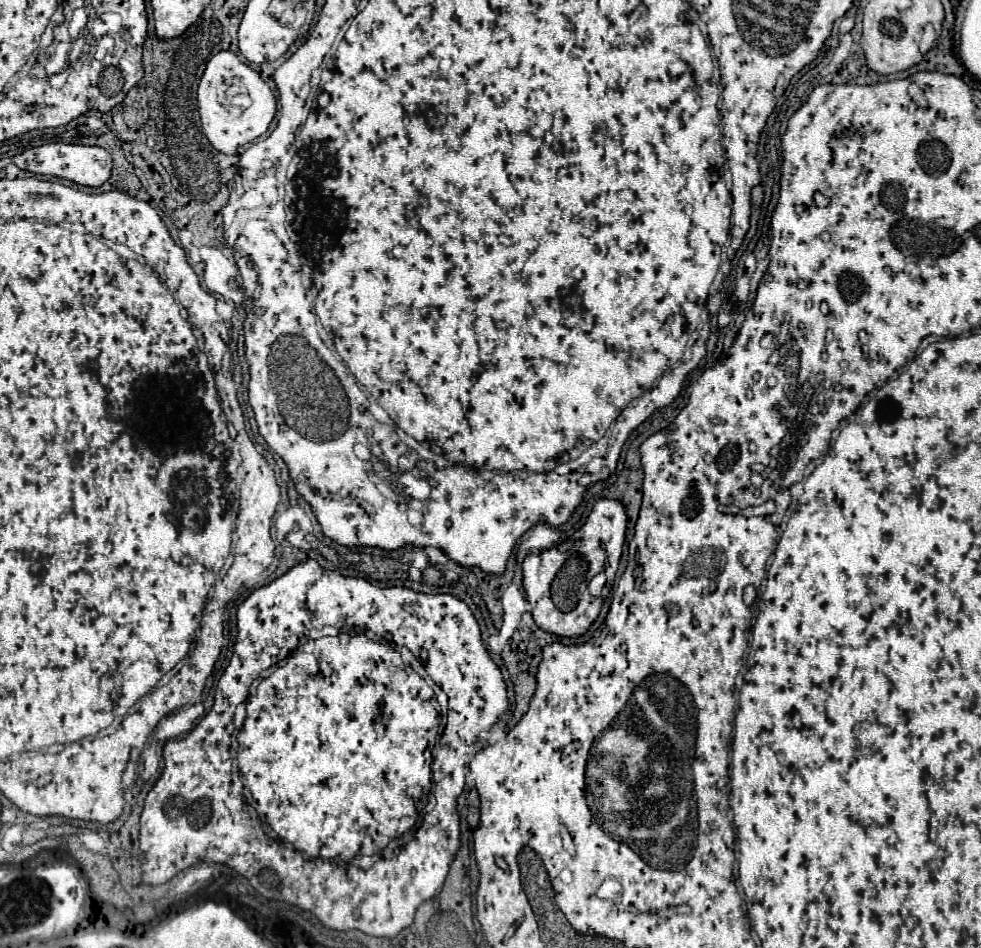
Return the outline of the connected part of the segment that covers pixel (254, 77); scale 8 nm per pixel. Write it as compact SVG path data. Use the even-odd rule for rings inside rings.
M222 50L210 58L200 78L198 110L202 130L210 144L222 154L234 154L268 130L276 114L276 98L256 70L242 62L234 52Z

